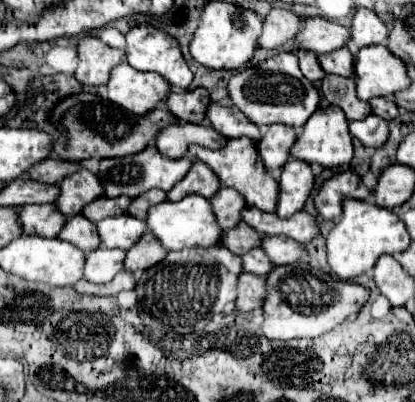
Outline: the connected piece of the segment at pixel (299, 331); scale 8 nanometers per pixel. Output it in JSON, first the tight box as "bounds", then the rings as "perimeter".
{"bounds":[263,263,371,341],"perimeter":[[[309,263],[275,267],[267,277],[267,293],[269,295],[263,305],[263,333],[269,339],[283,341],[293,337],[313,339],[335,329],[349,315],[357,315],[371,295],[369,289],[351,281],[337,281],[329,273],[323,273],[321,269],[311,267]]]}

